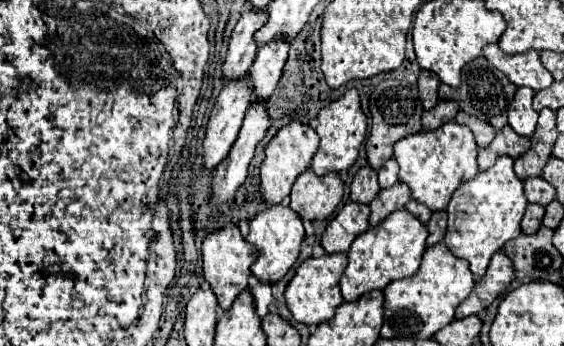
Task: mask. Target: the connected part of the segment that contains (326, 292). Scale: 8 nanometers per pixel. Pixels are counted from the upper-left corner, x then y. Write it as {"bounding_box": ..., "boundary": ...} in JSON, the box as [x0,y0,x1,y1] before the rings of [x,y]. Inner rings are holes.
{"bounding_box":[285,254,347,324],"boundary":[[[325,254],[321,258],[309,258],[301,262],[297,268],[293,280],[289,282],[285,290],[287,308],[291,310],[291,316],[301,324],[321,324],[335,316],[337,306],[343,302],[341,290],[339,290],[339,278],[347,266],[347,254]]]}

